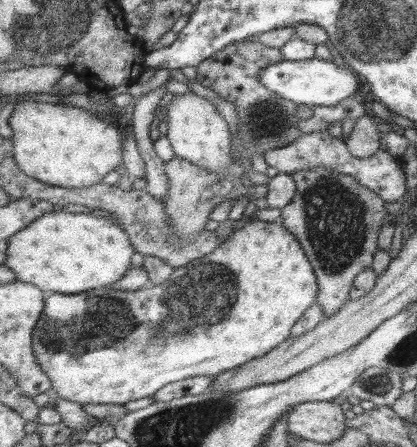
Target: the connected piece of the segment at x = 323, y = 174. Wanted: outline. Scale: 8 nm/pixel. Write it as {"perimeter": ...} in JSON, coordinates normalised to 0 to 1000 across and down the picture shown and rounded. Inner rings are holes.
{"perimeter":[[[777,371],[693,387],[712,405],[712,436],[700,456],[679,468],[671,494],[712,526],[741,568],[767,635],[763,676],[777,685],[779,707],[794,711],[844,667],[856,617],[897,600],[904,564],[914,564],[909,528],[933,481],[923,468],[928,452],[851,396]]]}

